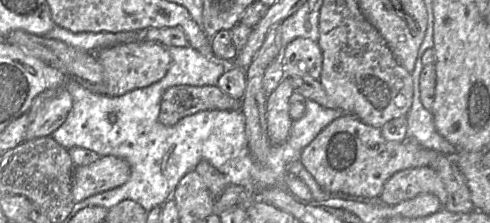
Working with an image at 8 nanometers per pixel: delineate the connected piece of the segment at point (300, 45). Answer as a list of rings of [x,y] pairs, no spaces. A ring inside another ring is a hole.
[[[296,38],[289,42],[279,55],[285,77],[319,79],[322,53],[317,42]]]

